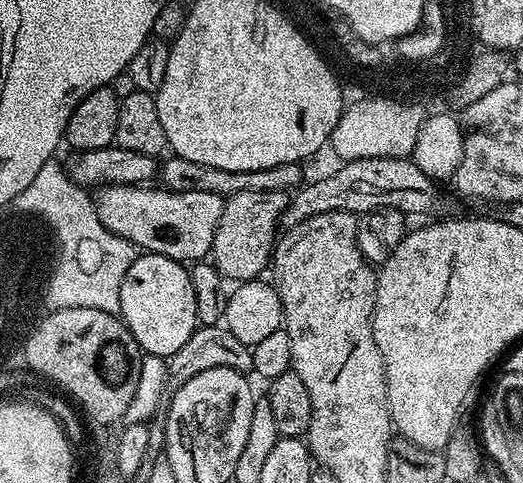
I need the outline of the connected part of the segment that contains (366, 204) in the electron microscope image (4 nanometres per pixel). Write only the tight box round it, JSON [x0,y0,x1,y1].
[281,157,440,230]

